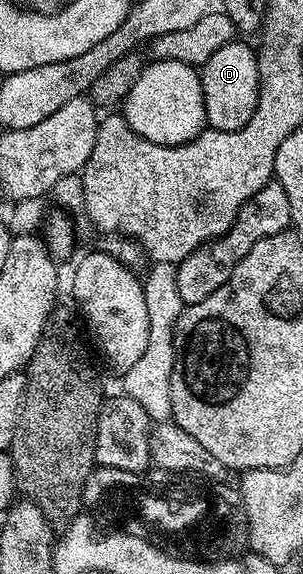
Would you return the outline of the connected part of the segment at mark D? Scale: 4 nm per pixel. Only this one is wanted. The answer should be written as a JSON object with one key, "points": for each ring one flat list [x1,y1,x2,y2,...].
{"points":[[233,40,222,44,222,48,218,48,218,52,214,52,214,56,210,56,210,60,206,60,206,64,198,70,202,84,202,100,206,104,206,123,211,129,222,132,234,132,246,128,246,124,250,124,250,116,254,116,260,95,256,50,240,41]]}

